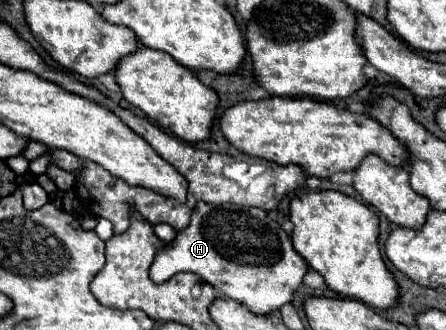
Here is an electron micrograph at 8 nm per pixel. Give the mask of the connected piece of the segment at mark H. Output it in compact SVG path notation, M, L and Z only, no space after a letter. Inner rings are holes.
M200 202L192 210L190 224L156 254L150 266L150 278L162 284L178 272L192 272L220 290L220 294L248 306L254 314L270 314L292 302L306 270L306 260L296 254L290 236L264 210Z

